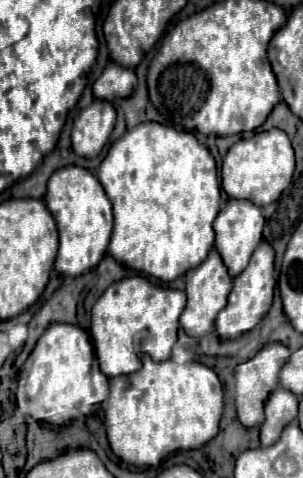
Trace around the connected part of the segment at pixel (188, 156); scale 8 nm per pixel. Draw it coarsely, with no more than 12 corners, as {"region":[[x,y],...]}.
{"region":[[154,121],[96,177],[108,253],[174,281],[214,245],[216,161]]}

